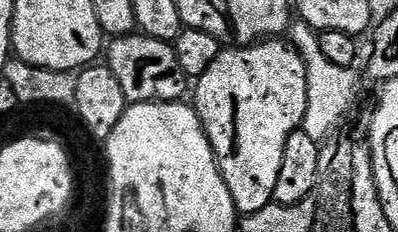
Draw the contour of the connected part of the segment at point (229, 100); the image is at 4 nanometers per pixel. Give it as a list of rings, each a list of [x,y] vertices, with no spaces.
[[[267,39],[245,47],[223,48],[216,63],[212,63],[212,67],[208,67],[208,71],[196,79],[193,93],[192,104],[198,110],[198,118],[208,135],[224,181],[228,183],[234,206],[242,215],[259,213],[274,201],[276,179],[280,179],[280,165],[284,163],[284,147],[288,143],[288,135],[302,128],[305,119],[308,75],[301,54],[292,44],[282,39]]]

